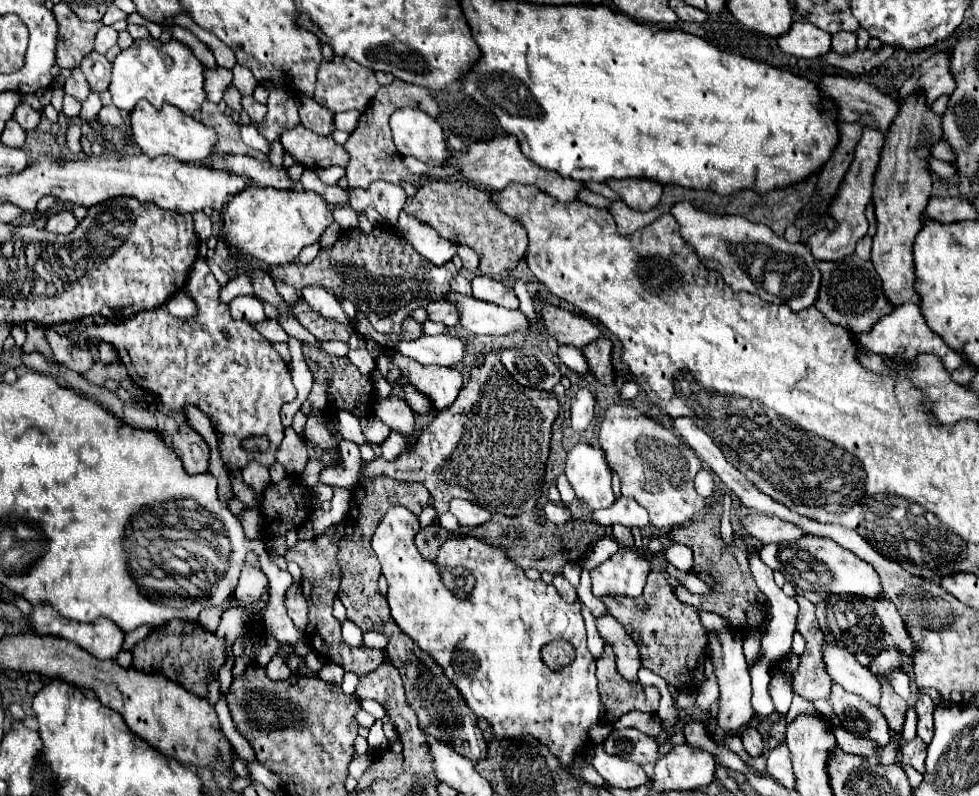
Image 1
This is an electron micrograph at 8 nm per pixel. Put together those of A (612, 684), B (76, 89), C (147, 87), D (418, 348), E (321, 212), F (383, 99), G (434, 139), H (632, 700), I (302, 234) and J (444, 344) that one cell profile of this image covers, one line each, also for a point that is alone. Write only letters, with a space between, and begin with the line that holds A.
A H
B
C
D J
E I
F
G

